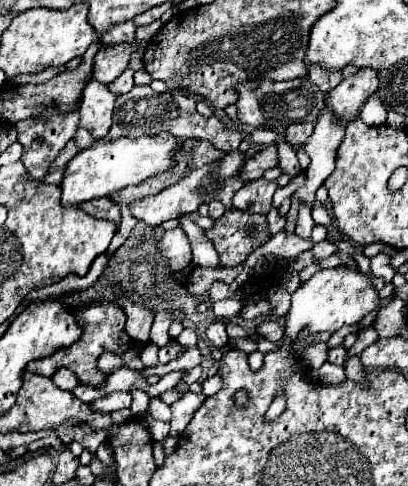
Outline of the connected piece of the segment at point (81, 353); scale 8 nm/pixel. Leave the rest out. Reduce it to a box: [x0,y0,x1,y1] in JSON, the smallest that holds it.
[26,304,144,386]

